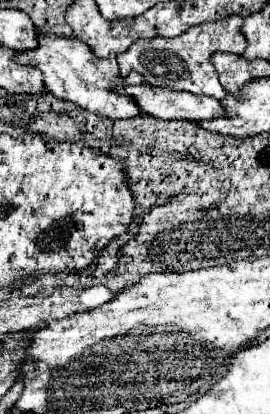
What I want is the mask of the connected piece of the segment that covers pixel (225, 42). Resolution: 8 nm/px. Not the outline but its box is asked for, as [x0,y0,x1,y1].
[117,17,247,99]

